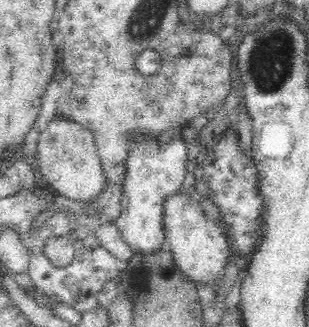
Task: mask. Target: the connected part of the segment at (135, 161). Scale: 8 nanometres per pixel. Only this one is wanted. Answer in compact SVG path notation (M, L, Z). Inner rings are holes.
M137 137L135 142L137 146L126 160L128 172L122 186L122 209L115 223L121 237L135 254L152 256L167 246L163 219L164 202L170 196L186 190L183 184L190 169L187 165L188 149L183 139L174 139L162 146L157 139L152 143L142 143Z

